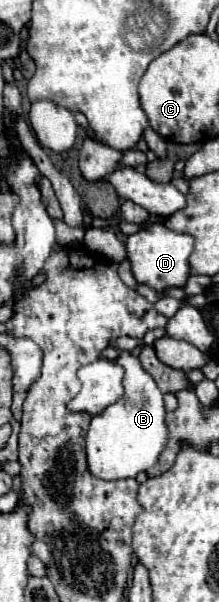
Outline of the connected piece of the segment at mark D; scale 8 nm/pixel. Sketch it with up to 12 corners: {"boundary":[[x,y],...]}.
{"boundary":[[160,223],[130,235],[138,283],[158,293],[190,277],[190,235]]}

